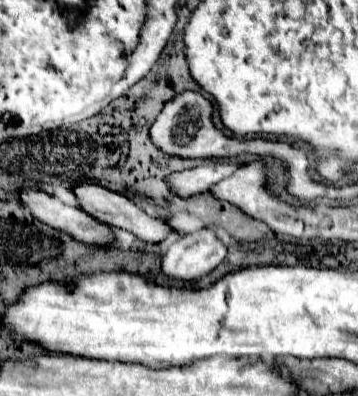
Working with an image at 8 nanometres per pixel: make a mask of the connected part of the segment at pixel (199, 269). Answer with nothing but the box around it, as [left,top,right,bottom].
[161,228,227,282]

